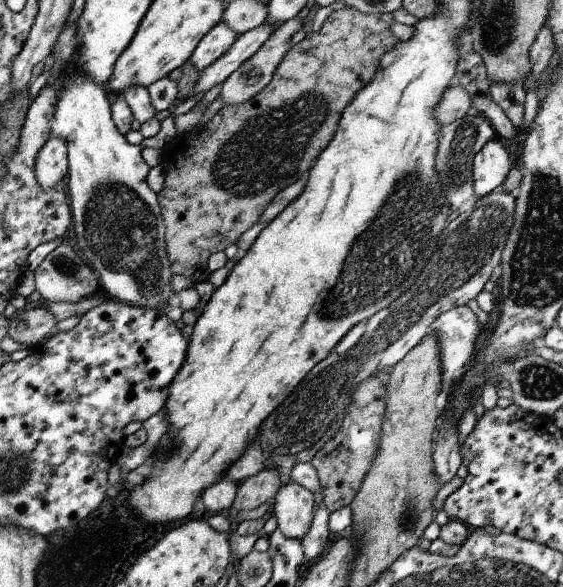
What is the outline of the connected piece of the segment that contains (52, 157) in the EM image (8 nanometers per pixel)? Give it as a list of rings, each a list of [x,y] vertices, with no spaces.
[[[51,136],[36,160],[36,175],[43,188],[65,180],[68,173],[68,147],[65,138]]]

